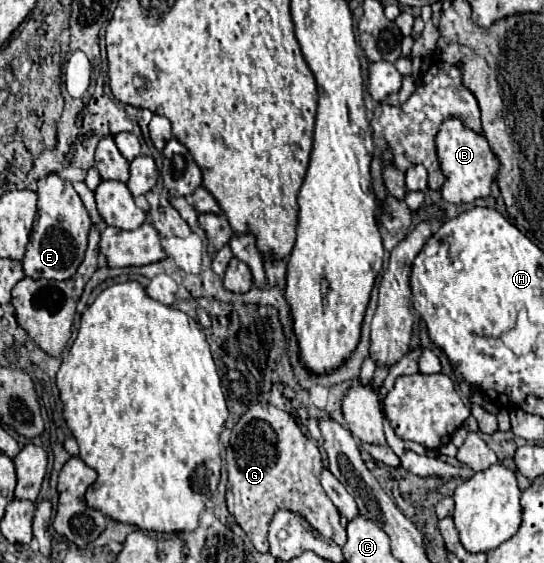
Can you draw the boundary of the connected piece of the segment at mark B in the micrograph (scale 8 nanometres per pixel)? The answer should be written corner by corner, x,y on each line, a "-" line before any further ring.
449,117
441,123
437,135
435,135
435,149
441,165
441,173
445,177
445,183
441,187
441,197
447,203
453,205
465,205
481,197
489,197
489,187
497,177
499,171
499,159
491,151
489,141
483,133
475,133
469,127
463,125
463,119

